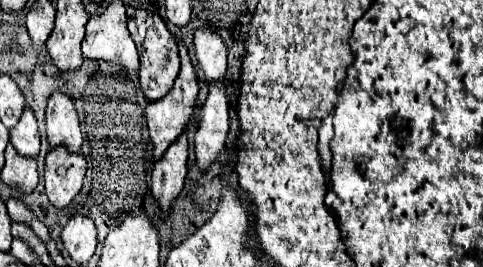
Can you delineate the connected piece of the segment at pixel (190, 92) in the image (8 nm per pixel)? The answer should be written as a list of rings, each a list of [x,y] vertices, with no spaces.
[[[177,40],[177,44],[179,44],[179,56],[181,56],[179,76],[175,78],[175,84],[169,90],[169,94],[165,98],[157,100],[157,102],[147,104],[147,110],[145,110],[149,138],[153,142],[153,162],[159,160],[165,154],[165,150],[187,130],[191,114],[193,114],[193,106],[195,106],[195,100],[197,100],[197,92],[199,92],[197,74],[195,74],[195,68],[193,68],[193,64],[191,64],[191,60],[187,56],[187,48],[185,48],[185,44],[181,40]]]

